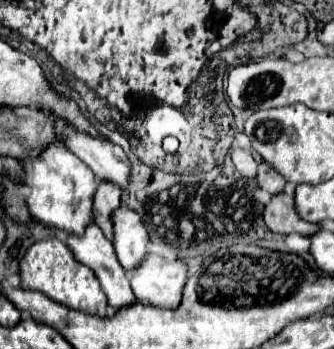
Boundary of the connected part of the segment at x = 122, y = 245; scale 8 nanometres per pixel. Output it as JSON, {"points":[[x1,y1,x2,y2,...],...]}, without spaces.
{"points":[[116,210,114,212,114,250,118,256,118,262,124,266,124,270,130,274,142,258,148,254,150,234,146,234,146,226,142,226,142,220,134,210]]}

